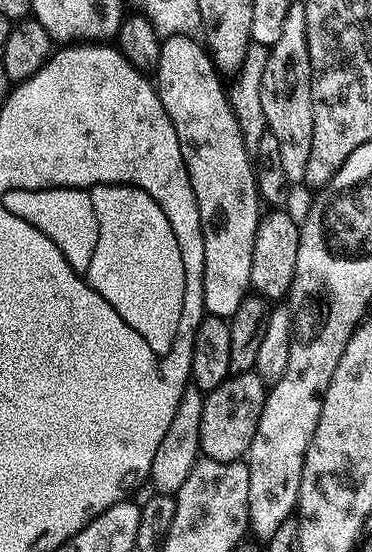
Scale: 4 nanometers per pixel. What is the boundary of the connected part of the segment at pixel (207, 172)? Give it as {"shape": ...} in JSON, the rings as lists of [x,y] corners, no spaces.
{"shape":[[[193,35],[188,36],[168,36],[162,40],[162,49],[160,50],[160,66],[156,73],[156,87],[158,89],[158,97],[164,106],[164,110],[168,110],[168,118],[172,122],[172,126],[176,126],[176,138],[180,138],[180,154],[184,154],[184,166],[188,170],[188,178],[192,182],[192,190],[196,194],[196,206],[200,210],[200,222],[202,223],[202,233],[204,234],[204,274],[200,278],[200,304],[209,315],[221,316],[229,318],[236,314],[236,310],[240,306],[240,302],[248,295],[250,288],[250,275],[252,274],[252,246],[256,238],[256,226],[260,219],[260,211],[258,212],[258,204],[260,205],[260,197],[258,195],[258,187],[254,181],[254,165],[252,163],[251,153],[248,151],[244,138],[240,134],[240,126],[236,122],[236,114],[230,105],[230,98],[227,89],[222,88],[224,83],[223,77],[220,75],[214,63],[210,60],[210,54],[206,51],[201,43],[194,41]]]}

